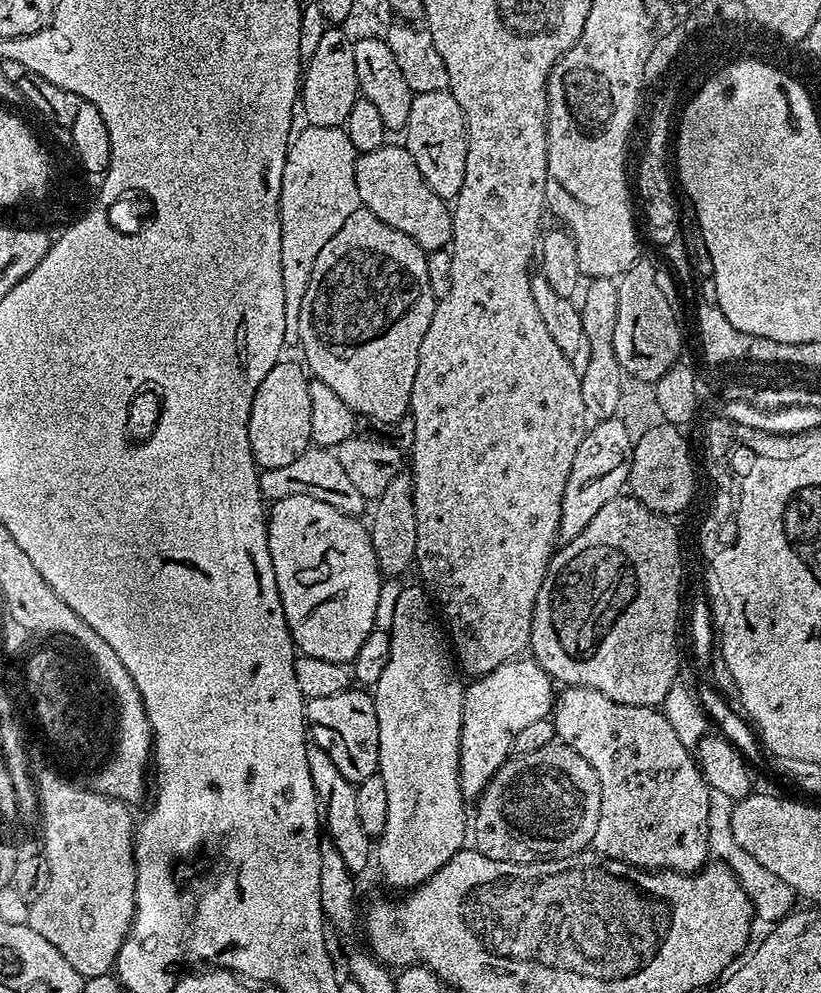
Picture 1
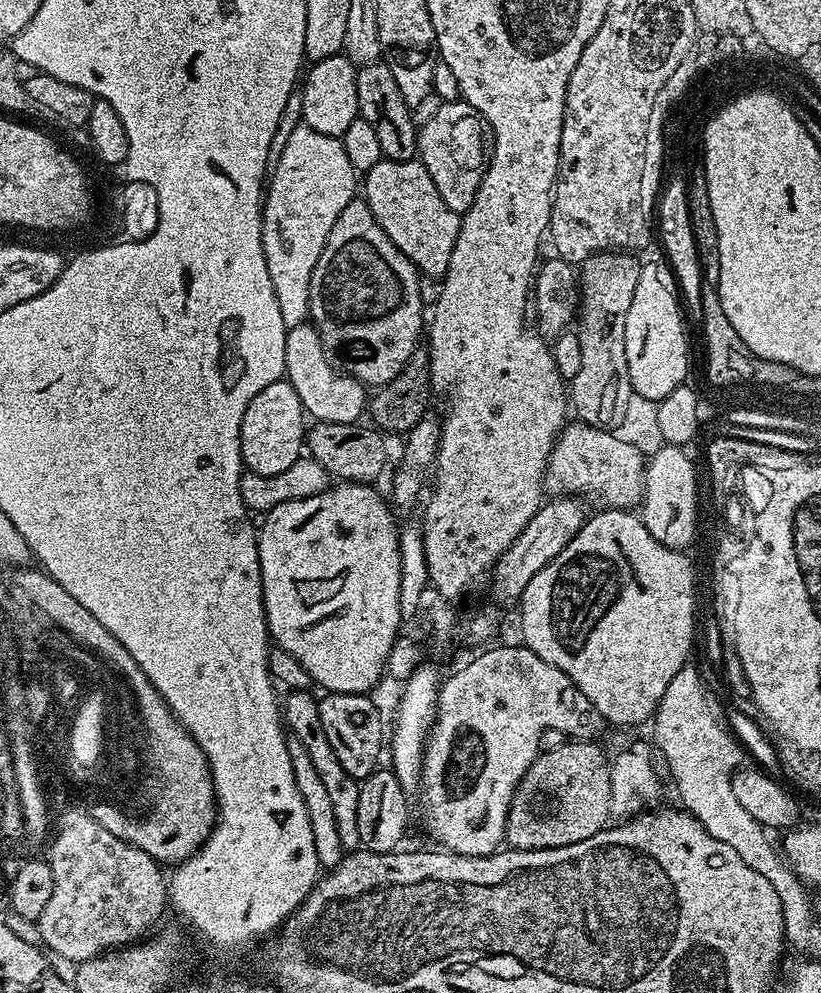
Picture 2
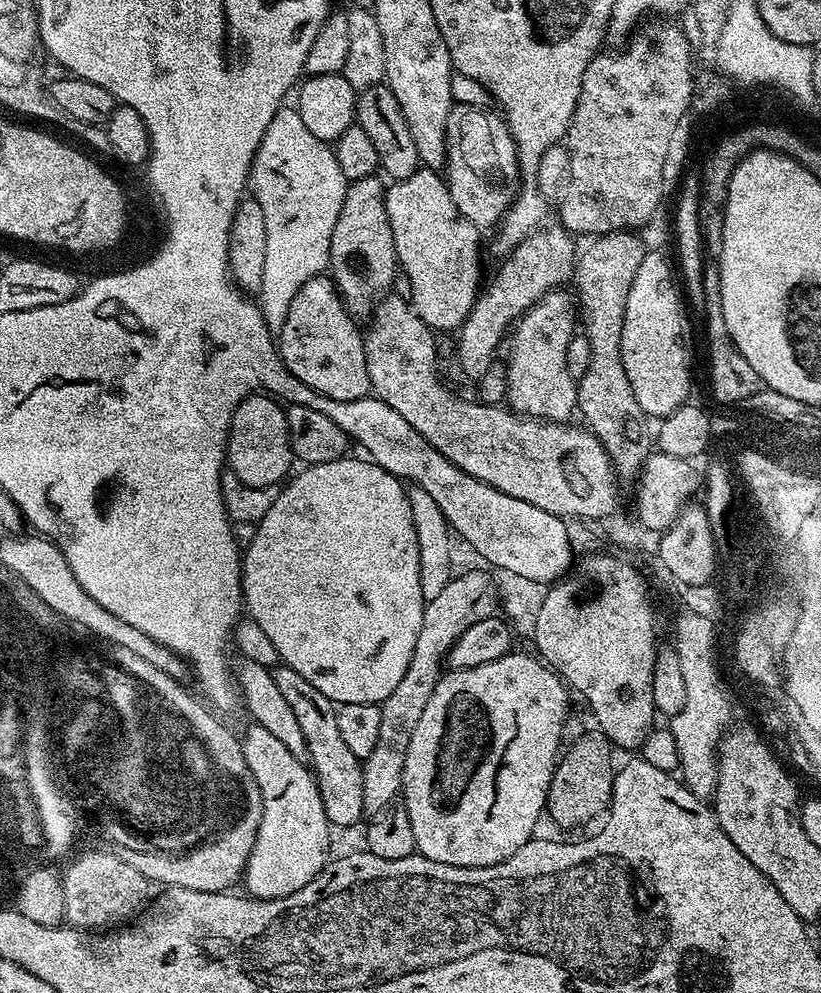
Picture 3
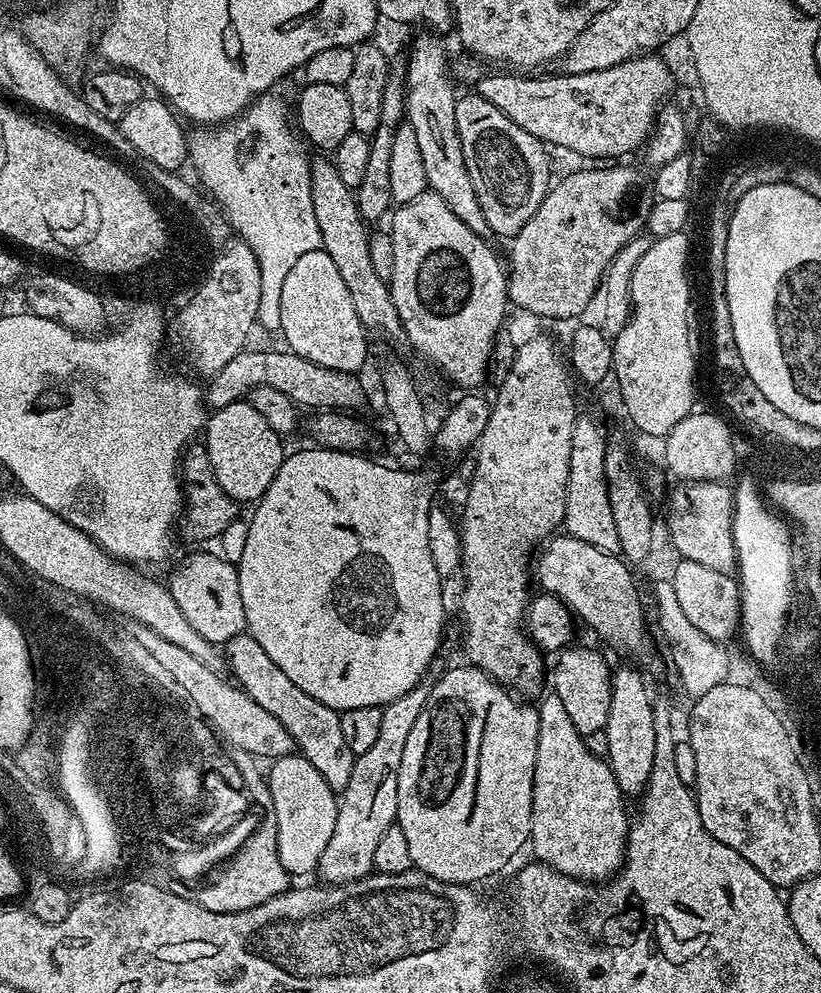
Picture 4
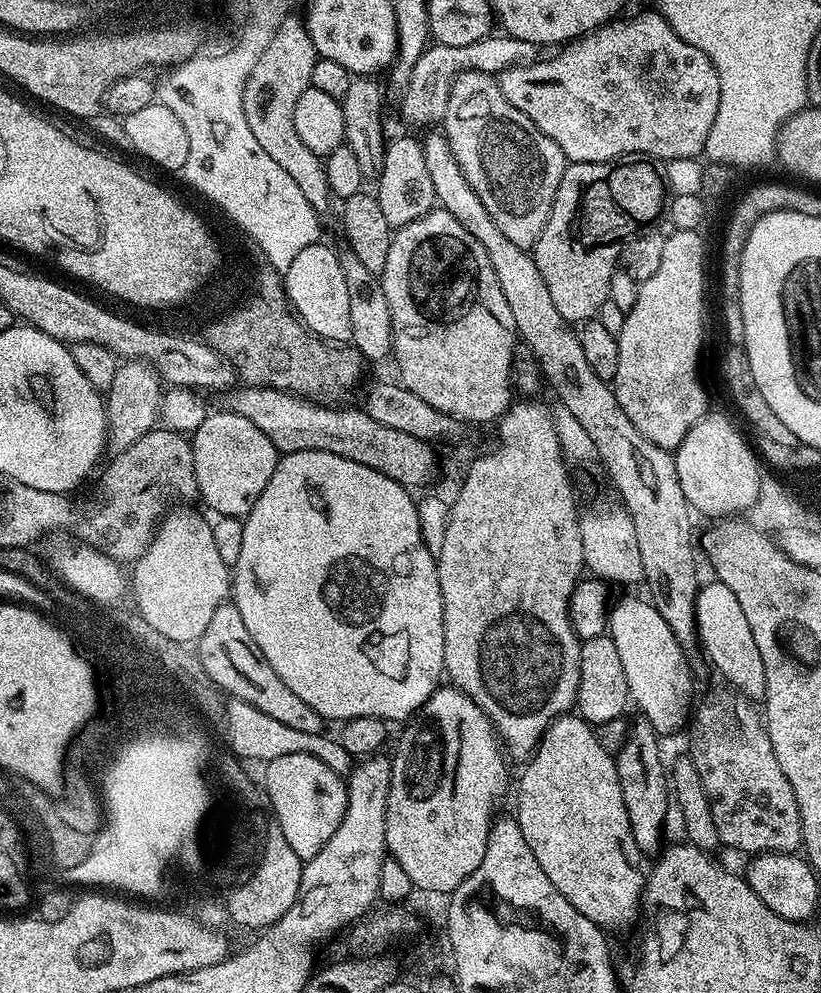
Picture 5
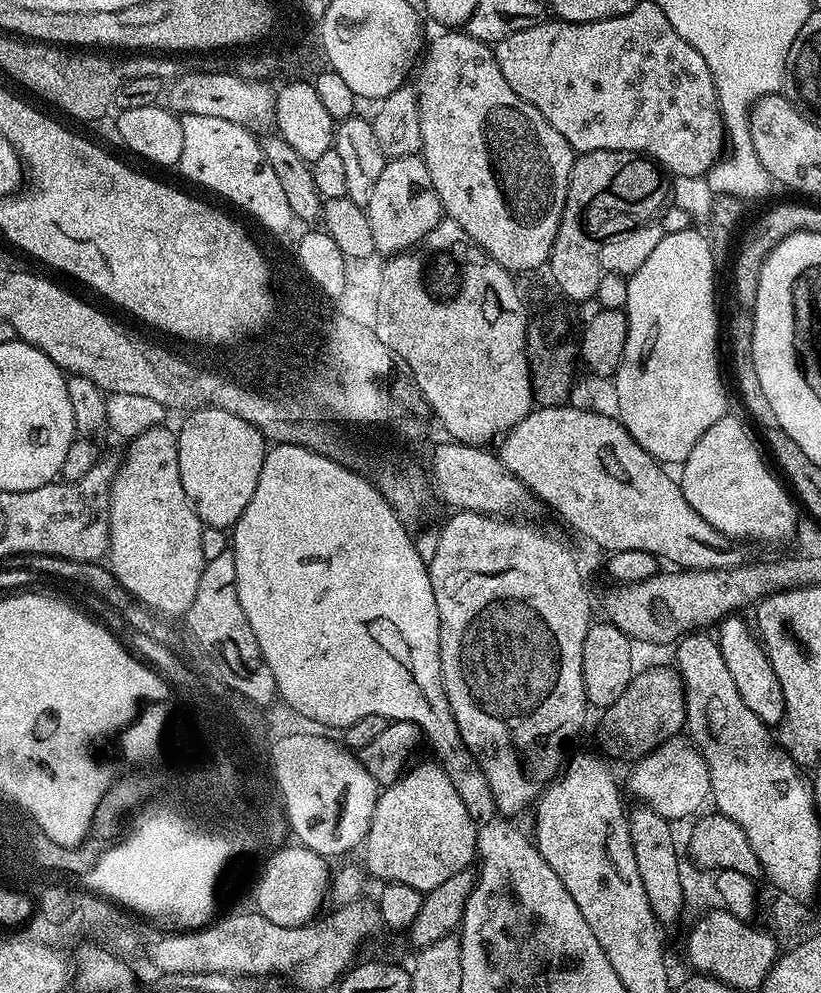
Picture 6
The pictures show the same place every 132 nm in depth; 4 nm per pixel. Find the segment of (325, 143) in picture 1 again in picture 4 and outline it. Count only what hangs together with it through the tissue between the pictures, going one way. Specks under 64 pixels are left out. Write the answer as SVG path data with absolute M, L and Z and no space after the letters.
M276 94L256 97L239 116L217 128L197 127L196 133L190 136L190 164L196 167L201 180L199 183L222 209L235 233L257 254L261 266L262 296L256 323L260 328L264 327L266 331L276 334L282 326L282 282L286 282L290 266L294 266L302 254L310 254L310 250L320 247L320 231L318 218L314 216L310 156L304 153L305 145L290 123L289 105L287 108L280 97L272 95Z

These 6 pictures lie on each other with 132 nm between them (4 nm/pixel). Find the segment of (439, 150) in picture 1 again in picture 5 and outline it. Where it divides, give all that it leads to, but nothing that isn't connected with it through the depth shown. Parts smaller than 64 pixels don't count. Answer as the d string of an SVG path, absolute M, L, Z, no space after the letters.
M461 72L452 81L450 98L446 106L446 114L442 121L444 137L450 142L450 150L454 150L454 158L458 158L458 166L462 166L462 174L466 174L466 182L474 186L474 194L482 200L482 206L490 212L490 218L498 222L498 230L514 242L514 246L531 249L546 226L546 218L550 218L550 206L554 206L554 194L558 190L558 182L562 182L562 174L566 161L562 150L518 110L518 106L510 106L500 89L500 81L490 72Z

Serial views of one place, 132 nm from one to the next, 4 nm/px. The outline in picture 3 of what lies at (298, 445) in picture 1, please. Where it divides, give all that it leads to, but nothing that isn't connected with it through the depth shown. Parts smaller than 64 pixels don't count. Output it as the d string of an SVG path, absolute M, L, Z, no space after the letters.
M253 394L247 396L240 403L238 410L234 410L234 418L228 427L226 464L234 474L238 474L238 478L242 482L246 482L246 486L271 488L279 485L289 475L288 467L294 464L294 457L291 452L290 438L288 437L287 414L280 400L268 394Z

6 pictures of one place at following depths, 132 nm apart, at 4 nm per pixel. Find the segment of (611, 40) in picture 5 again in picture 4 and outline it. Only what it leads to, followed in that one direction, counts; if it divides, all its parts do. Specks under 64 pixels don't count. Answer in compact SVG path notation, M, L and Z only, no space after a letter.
M641 54L631 56L626 62L622 62L618 66L610 66L610 70L594 70L590 74L555 74L556 76L540 76L544 74L505 74L503 71L496 70L493 76L488 74L481 75L480 79L475 81L475 95L486 98L486 102L490 102L490 106L498 106L498 110L502 110L502 114L506 114L506 118L510 118L510 122L514 122L514 126L522 126L522 130L526 130L526 134L534 134L534 138L543 140L545 145L553 146L557 144L560 148L565 148L568 152L577 152L580 156L593 156L593 161L604 162L607 156L616 156L612 158L624 158L627 152L632 152L636 147L643 145L651 136L653 128L656 126L657 115L665 103L664 100L672 92L672 72L668 69L668 64L664 60L659 60L656 54Z

